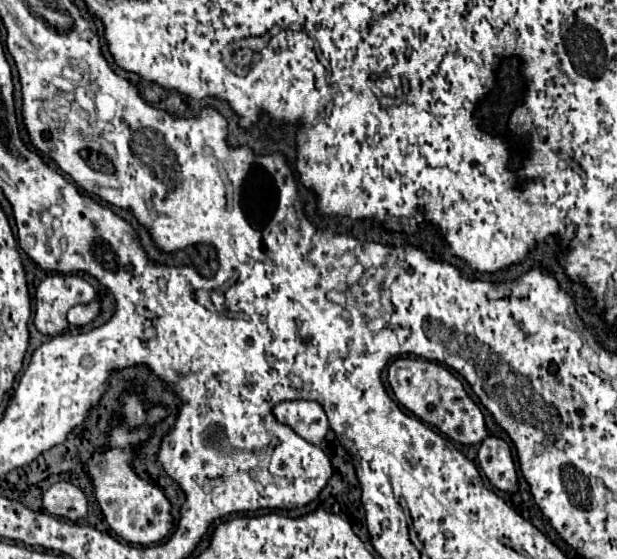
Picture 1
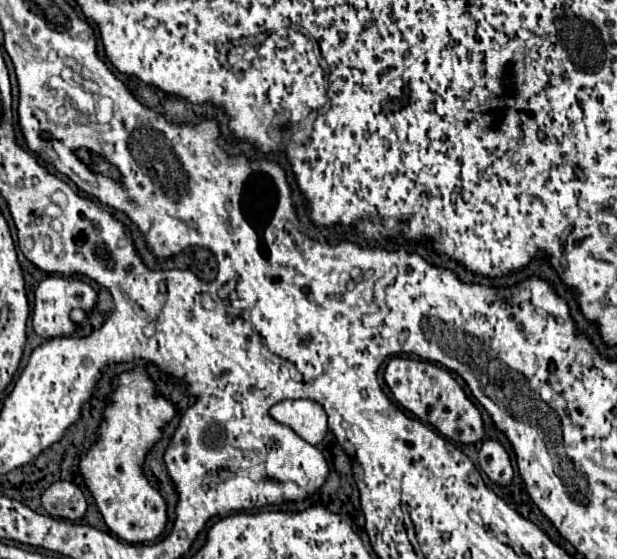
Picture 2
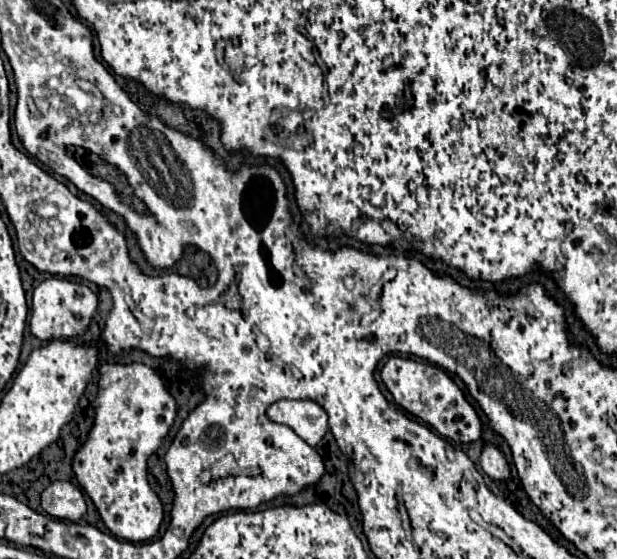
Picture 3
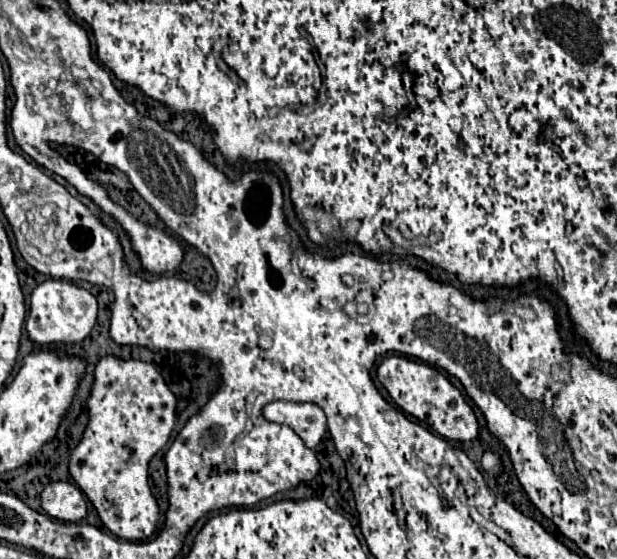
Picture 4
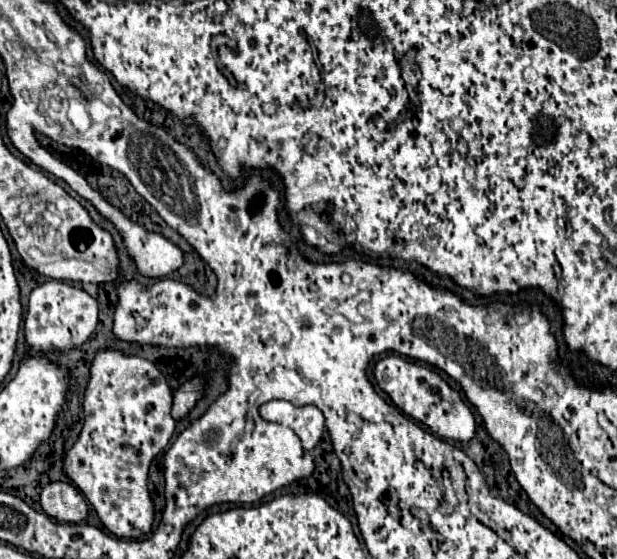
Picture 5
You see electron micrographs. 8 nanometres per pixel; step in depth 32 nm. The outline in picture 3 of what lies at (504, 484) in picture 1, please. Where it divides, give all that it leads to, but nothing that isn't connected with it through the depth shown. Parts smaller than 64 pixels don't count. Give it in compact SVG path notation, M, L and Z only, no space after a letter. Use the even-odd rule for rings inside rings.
M494 444L484 446L484 452L480 456L480 466L494 480L504 480L510 474L504 454Z

